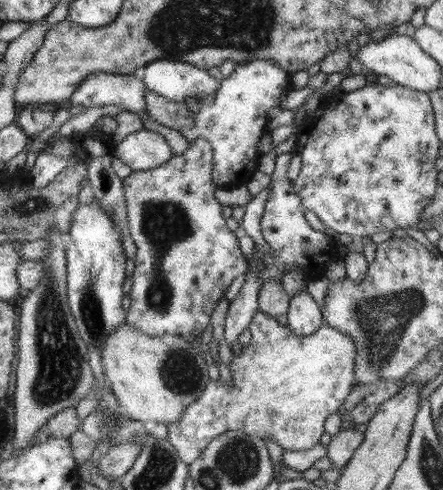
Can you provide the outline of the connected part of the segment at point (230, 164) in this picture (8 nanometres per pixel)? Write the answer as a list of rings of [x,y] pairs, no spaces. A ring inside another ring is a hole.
[[[255,59],[238,63],[227,77],[221,78],[214,102],[194,114],[195,128],[180,130],[188,142],[204,138],[212,146],[212,179],[216,187],[246,185],[258,171],[260,154],[257,143],[267,130],[268,110],[280,106],[282,94],[292,87],[290,74],[273,61]]]

